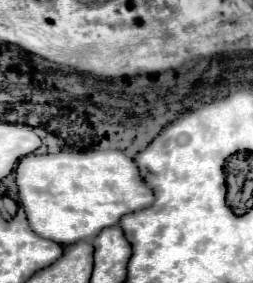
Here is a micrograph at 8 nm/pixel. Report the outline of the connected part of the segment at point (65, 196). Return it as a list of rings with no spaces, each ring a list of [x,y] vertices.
[[[66,148],[54,155],[28,155],[16,169],[18,197],[32,231],[60,245],[94,239],[100,229],[154,203],[154,193],[140,181],[136,163],[122,151],[76,151]]]

